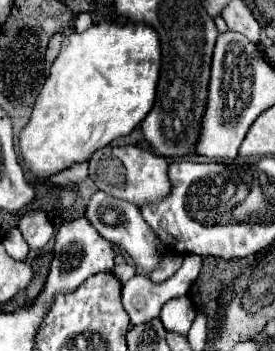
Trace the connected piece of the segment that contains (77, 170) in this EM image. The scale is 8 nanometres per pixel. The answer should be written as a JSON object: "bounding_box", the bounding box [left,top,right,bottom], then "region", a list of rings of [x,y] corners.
{"bounding_box":[48,162,88,186],"region":[[[82,162],[82,164],[72,164],[70,168],[50,176],[48,182],[52,182],[54,186],[70,186],[70,184],[76,184],[86,178],[88,178],[88,162]]]}

